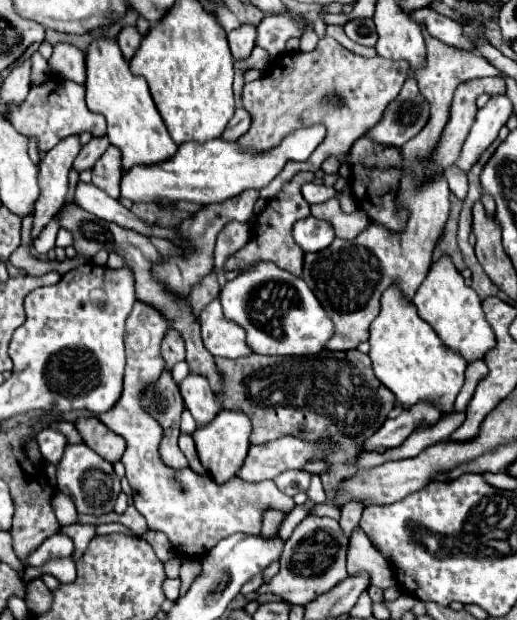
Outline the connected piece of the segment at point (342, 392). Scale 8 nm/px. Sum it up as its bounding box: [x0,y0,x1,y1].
[216,349,396,509]

